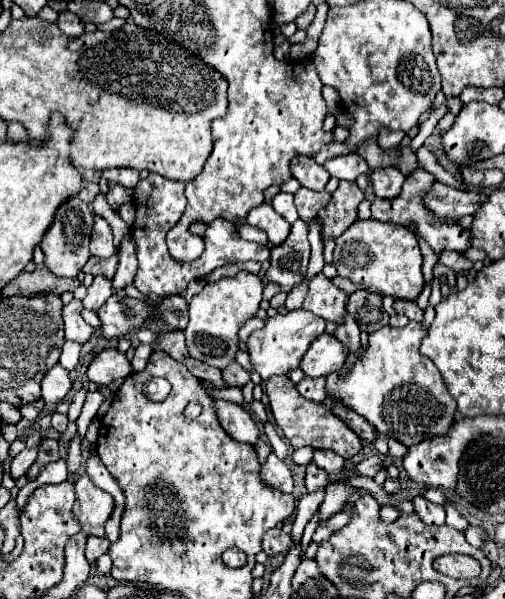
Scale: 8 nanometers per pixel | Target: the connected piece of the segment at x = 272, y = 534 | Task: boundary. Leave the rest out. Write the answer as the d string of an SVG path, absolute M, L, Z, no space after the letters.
M278 527L270 529L270 531L266 533L266 539L262 541L262 549L264 549L264 553L268 553L268 555L276 555L276 553L280 553L280 551L290 551L294 545L296 545L296 543L294 543L292 535L288 535L288 533L284 533L284 531L278 531Z

